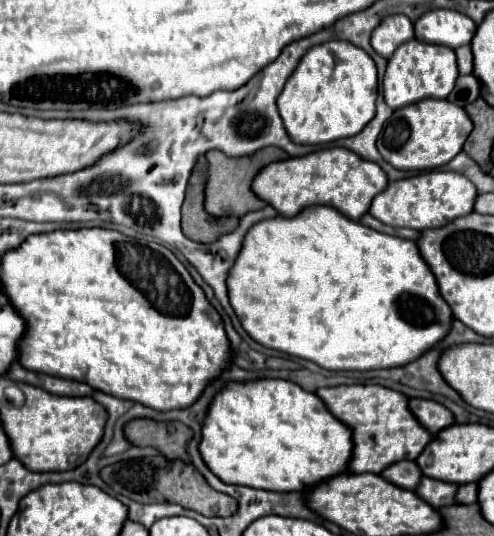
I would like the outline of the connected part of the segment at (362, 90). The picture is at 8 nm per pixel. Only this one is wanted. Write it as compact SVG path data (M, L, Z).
M329 40L307 50L289 76L277 106L285 130L297 144L327 144L355 136L375 116L377 68L367 52L351 42Z

